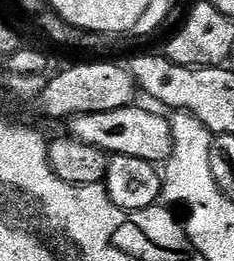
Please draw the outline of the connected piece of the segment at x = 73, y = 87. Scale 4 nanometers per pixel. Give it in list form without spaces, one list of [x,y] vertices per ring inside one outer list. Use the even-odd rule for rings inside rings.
[[[91,60],[88,66],[71,66],[68,70],[63,70],[57,76],[51,76],[48,80],[48,87],[41,95],[43,110],[51,118],[67,118],[74,120],[80,114],[96,114],[97,112],[113,112],[126,106],[132,105],[136,101],[137,87],[130,69],[126,65],[118,66],[115,60]]]

